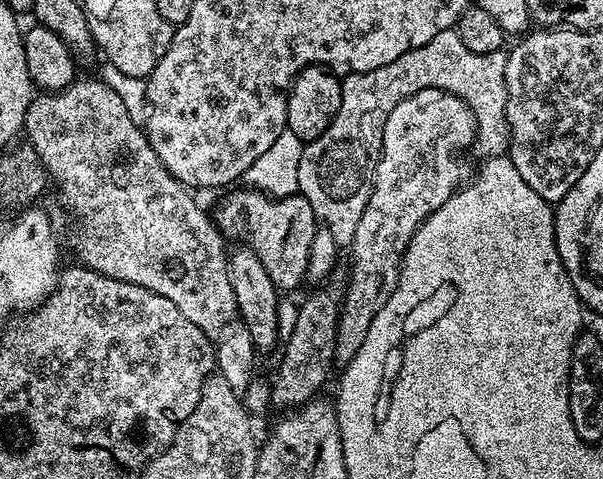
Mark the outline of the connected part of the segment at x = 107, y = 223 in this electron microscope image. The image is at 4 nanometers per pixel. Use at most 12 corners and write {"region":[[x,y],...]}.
{"region":[[100,78],[33,95],[83,267],[237,310],[225,237]]}

